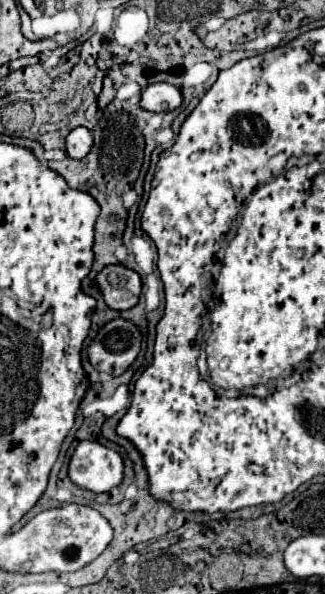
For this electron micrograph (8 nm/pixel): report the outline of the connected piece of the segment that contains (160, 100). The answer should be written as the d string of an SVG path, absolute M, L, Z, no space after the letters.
M167 82L147 86L141 96L141 108L149 112L169 112L179 108L181 102L183 102L181 90Z

